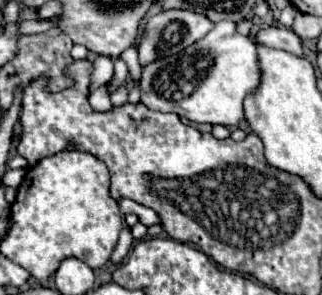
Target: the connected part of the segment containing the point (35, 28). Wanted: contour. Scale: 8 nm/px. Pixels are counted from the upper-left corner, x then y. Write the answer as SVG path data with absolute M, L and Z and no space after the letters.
M23 20L23 22L19 22L19 32L21 34L37 34L37 32L49 30L51 26L57 26L57 22L51 22L51 20Z

